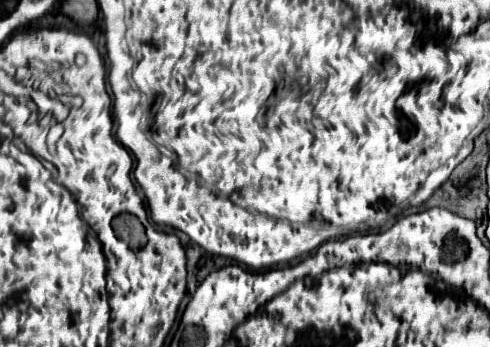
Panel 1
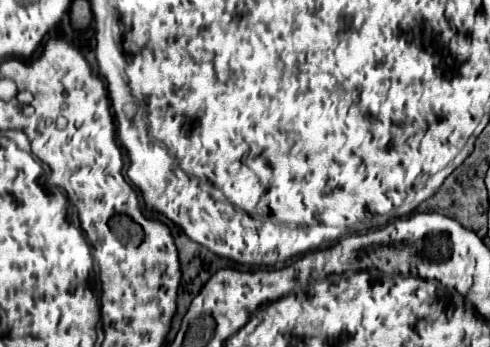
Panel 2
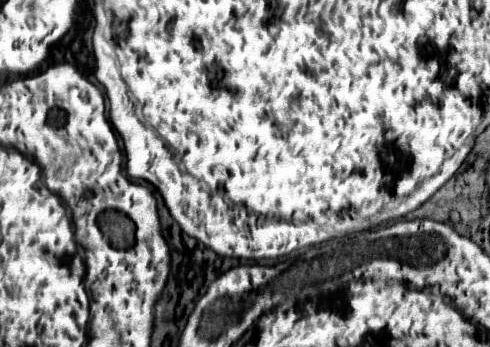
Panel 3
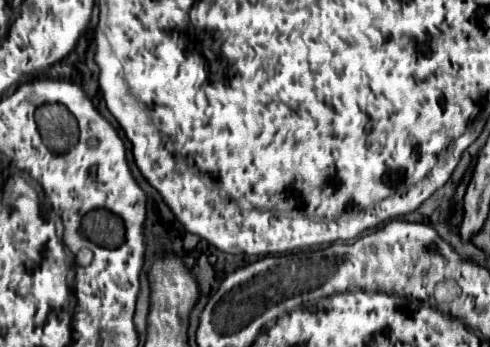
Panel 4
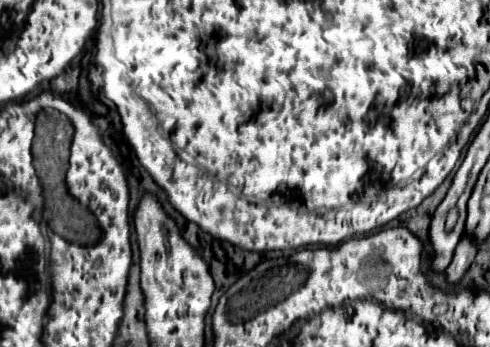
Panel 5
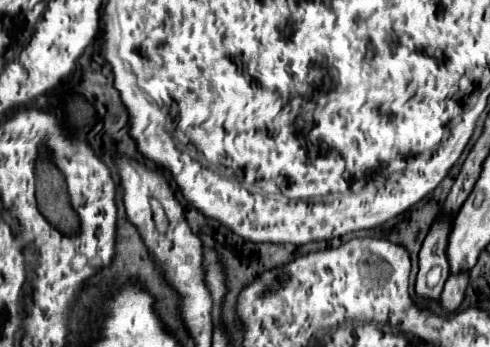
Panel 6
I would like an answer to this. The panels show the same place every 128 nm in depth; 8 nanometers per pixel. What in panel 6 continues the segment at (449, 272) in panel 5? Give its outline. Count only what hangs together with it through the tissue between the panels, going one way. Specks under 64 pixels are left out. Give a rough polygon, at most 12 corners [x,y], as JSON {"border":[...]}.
{"border":[[468,274],[446,280],[440,304],[454,312],[468,284]]}

